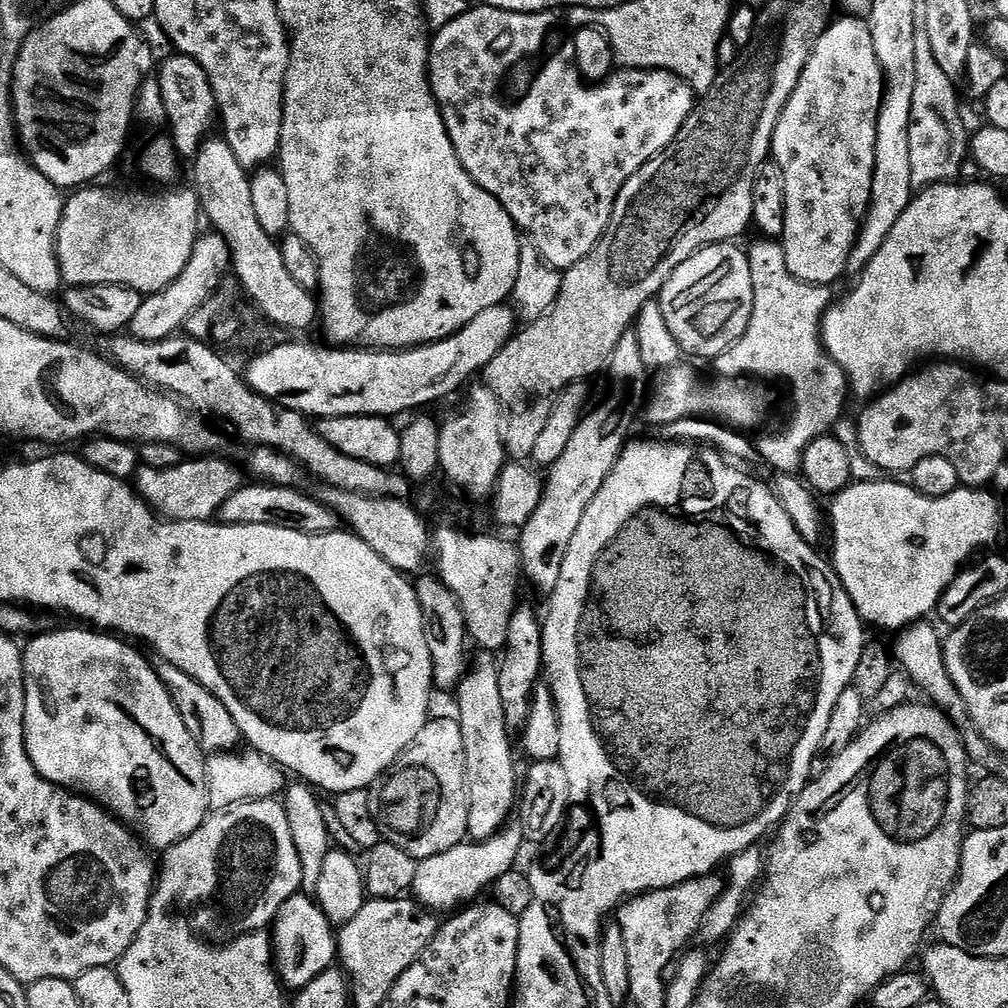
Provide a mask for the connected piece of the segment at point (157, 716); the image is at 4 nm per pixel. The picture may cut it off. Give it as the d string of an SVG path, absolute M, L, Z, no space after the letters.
M72 626L65 632L48 632L45 636L36 634L27 645L23 645L24 654L24 697L26 710L24 711L24 745L30 754L30 762L38 770L42 778L60 788L66 788L73 794L86 794L87 799L107 810L117 820L130 826L131 831L149 849L160 848L167 850L178 842L185 840L198 826L202 826L210 815L208 802L208 779L202 774L202 753L200 747L192 742L190 730L184 728L183 722L176 715L176 708L170 703L168 691L162 687L158 674L151 663L144 664L140 656L132 648L120 648L121 641L116 638L104 640L105 633L100 630L89 630L84 626Z

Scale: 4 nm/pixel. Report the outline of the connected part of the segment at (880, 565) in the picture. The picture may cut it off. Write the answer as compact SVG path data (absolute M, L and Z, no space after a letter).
M880 479L884 480L873 484L853 482L831 501L830 563L865 625L873 624L896 634L931 617L950 582L975 557L972 555L999 542L1004 512L1000 509L1001 497L992 490L961 486L942 498L930 498L917 492L911 483L895 484L895 479Z

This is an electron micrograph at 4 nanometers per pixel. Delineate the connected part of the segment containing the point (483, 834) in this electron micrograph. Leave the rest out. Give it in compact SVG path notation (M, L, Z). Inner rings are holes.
M477 651L476 661L471 661L465 671L460 687L455 689L456 708L460 729L462 730L462 746L464 747L464 765L466 774L464 783L468 785L468 836L473 841L491 838L509 823L508 815L513 815L518 802L518 772L516 776L516 760L512 757L512 740L510 729L506 726L506 714L502 711L502 694L498 690L498 660L491 652Z

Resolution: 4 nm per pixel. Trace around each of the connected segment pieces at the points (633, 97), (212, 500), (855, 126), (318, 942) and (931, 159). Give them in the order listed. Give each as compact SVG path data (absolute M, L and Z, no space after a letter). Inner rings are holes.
M472 6L472 7L469 7L469 9L468 9L468 11L467 11L467 12L463 12L463 13L462 13L462 14L461 14L461 16L459 16L459 17L458 17L458 19L456 19L456 20L455 20L455 21L454 21L454 22L450 22L450 23L449 23L449 24L447 24L447 25L446 25L446 27L445 27L445 28L442 28L442 29L439 29L439 31L437 31L437 32L436 32L436 33L435 33L435 35L433 35L433 36L432 36L432 37L431 37L431 40L430 40L430 51L429 51L429 54L428 54L428 81L429 81L429 82L431 82L431 83L432 83L432 97L433 97L433 98L435 98L435 99L436 99L436 105L437 105L437 106L438 106L438 107L439 107L439 108L440 108L440 113L441 113L441 114L442 114L442 118L443 118L443 119L444 119L444 125L445 125L445 126L446 126L446 130L447 130L447 131L448 131L448 133L449 133L449 134L450 134L450 142L451 142L451 143L452 143L452 145L453 145L453 146L454 146L454 150L455 150L455 151L456 151L456 153L457 153L457 154L458 154L458 158L459 158L459 159L460 159L460 161L461 161L461 162L462 162L462 166L463 166L463 167L464 167L464 169L465 169L465 170L466 170L466 174L470 174L470 178L474 178L474 182L475 182L475 183L476 183L476 185L478 185L478 187L480 187L480 188L481 188L481 189L482 189L482 190L486 190L486 194L490 194L490 195L491 195L491 196L493 196L493 197L494 197L494 198L498 198L498 202L502 202L502 206L503 206L503 207L504 207L504 209L505 209L505 210L506 210L506 214L510 214L510 218L511 218L511 219L512 219L512 220L513 220L513 222L515 222L515 223L516 223L516 226L517 226L517 229L519 229L519 231L520 231L520 232L521 232L521 233L523 233L523 235L524 235L524 236L525 236L525 237L527 237L527 239L529 239L529 240L532 240L532 241L533 241L533 242L534 242L534 246L538 246L538 250L539 250L539 251L540 251L540 253L541 253L541 254L542 254L542 258L543 258L543 259L544 259L544 263L545 263L545 264L547 264L547 265L548 265L548 267L550 267L550 268L555 268L555 269L557 269L557 270L567 270L567 269L570 269L570 268L573 268L573 266L575 266L575 264L577 264L577 263L578 263L578 262L582 262L582 258L586 258L586 257L587 257L587 256L588 256L588 255L589 255L589 254L591 254L591 252L592 252L592 251L594 251L594 249L595 249L595 248L596 248L596 247L597 247L597 246L598 246L598 242L599 242L599 241L600 241L600 240L601 240L601 238L602 238L602 237L603 237L603 236L604 236L604 232L605 232L605 230L606 230L606 229L607 229L607 228L608 228L608 224L609 224L609 222L611 222L611 220L612 220L612 211L613 211L613 210L614 210L614 206L615 206L615 205L616 205L616 199L617 199L617 198L618 198L618 194L619 194L619 193L620 193L620 191L621 191L621 190L622 190L622 186L626 186L626 182L627 182L627 181L628 181L628 180L629 180L629 179L630 179L630 178L631 178L631 176L633 176L633 175L634 175L634 174L638 174L638 170L642 170L642 166L646 166L646 162L650 162L650 161L651 161L651 160L652 160L652 159L653 159L653 158L654 158L654 157L656 157L656 156L660 156L660 155L662 155L662 153L663 153L663 152L664 152L664 151L665 151L665 150L667 150L667 149L668 149L668 148L669 148L669 146L671 146L671 144L672 144L672 143L673 143L673 142L674 142L674 138L675 138L675 137L676 137L676 135L677 135L677 134L679 134L679 133L680 133L680 131L681 131L681 130L682 130L682 126L683 126L683 125L684 125L684 124L685 124L685 122L687 122L687 120L688 120L688 119L689 119L689 118L691 118L691 116L692 116L692 110L693 110L693 108L695 108L695 107L696 107L696 105L697 105L697 103L698 103L698 96L697 96L697 93L695 93L695 92L693 92L693 91L692 91L692 88L691 88L691 87L690 87L690 86L689 86L689 84L687 84L687 82L686 82L686 81L685 81L685 80L683 80L683 79L682 79L682 78L678 78L678 77L677 77L677 76L675 76L675 74L673 74L673 72L663 72L663 71L662 71L662 70L658 70L658 69L657 69L657 68L653 68L653 69L651 69L651 70L639 70L639 69L629 69L629 70L616 70L616 71L613 71L613 73L612 73L612 75L611 75L611 76L609 76L609 77L608 77L608 79L607 79L607 80L602 80L602 81L599 81L599 82L596 82L596 83L593 83L593 84L591 84L591 83L588 83L588 82L586 82L586 81L585 81L585 79L584 79L584 77L583 77L583 76L581 76L581 75L580 75L580 71L579 71L579 70L577 70L577 69L576 69L576 55L575 55L575 54L574 54L574 46L573 46L573 45L572 45L572 36L571 36L571 35L569 35L569 33L567 33L567 34L566 34L566 33L564 33L564 28L565 28L565 25L564 25L564 24L563 24L563 23L562 23L562 20L561 20L561 24L562 24L562 25L560 25L560 20L559 20L559 18L558 18L558 17L556 17L556 16L559 16L559 15L557 15L557 13L556 13L556 12L555 12L555 11L552 11L552 10L549 10L549 11L547 11L547 12L507 12L507 11L506 11L506 10L502 10L502 9L501 9L501 8L490 8L490 7L487 7L487 6L481 6L481 8L476 8L476 6Z
M215 455L188 458L170 470L137 467L134 487L148 502L153 512L165 520L211 521L228 498L242 487L240 472L228 460L216 460Z
M843 18L837 22L829 23L828 29L818 38L810 58L806 62L806 70L802 70L798 86L786 106L782 110L782 118L778 118L778 126L774 130L772 139L771 159L782 170L782 178L786 186L786 226L782 243L784 245L784 257L786 266L794 278L798 278L807 284L822 284L825 286L835 285L835 280L840 275L845 275L848 259L852 253L852 248L856 245L856 235L860 233L860 228L864 225L864 215L870 206L870 186L874 182L874 146L878 138L878 110L882 106L884 97L884 71L878 62L878 54L874 54L874 38L871 27L860 18Z
M297 894L286 898L282 910L278 910L270 925L272 958L276 975L288 990L305 988L318 974L333 967L338 960L337 929L322 914L320 905L308 894Z
M927 31L916 33L914 42L914 107L910 110L910 182L913 189L933 188L936 184L950 184L970 156L970 131L960 117L953 77L947 76L930 50Z

